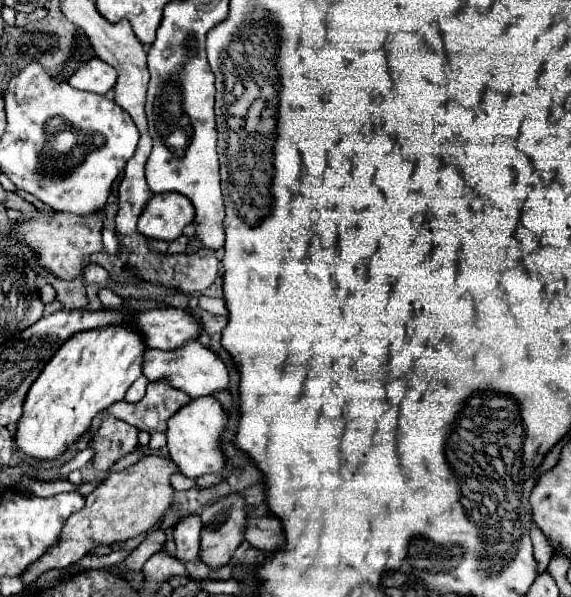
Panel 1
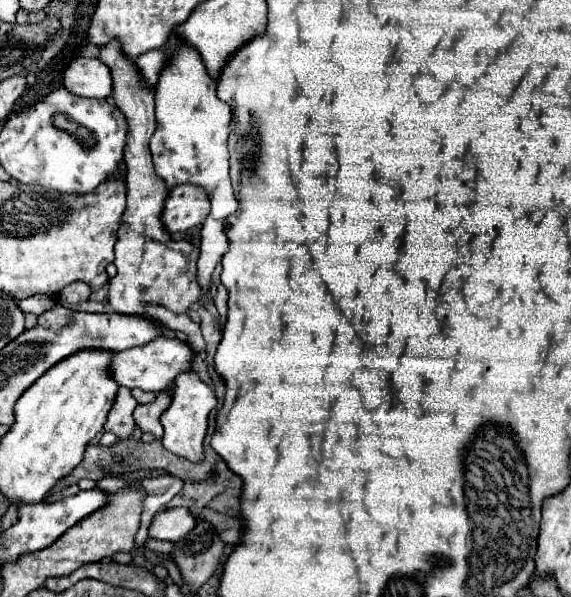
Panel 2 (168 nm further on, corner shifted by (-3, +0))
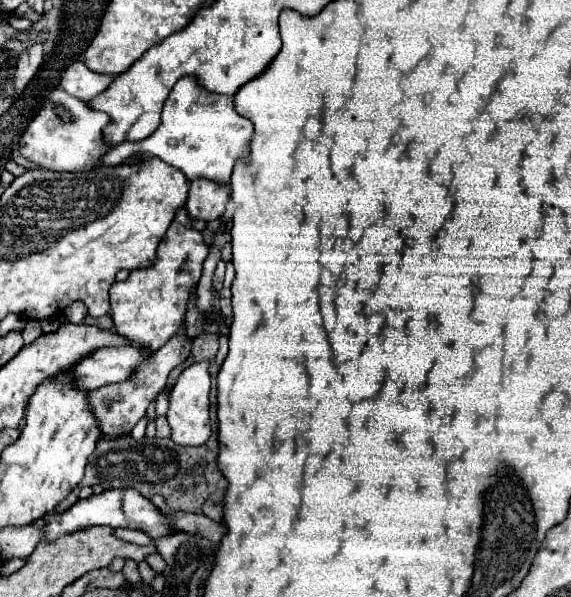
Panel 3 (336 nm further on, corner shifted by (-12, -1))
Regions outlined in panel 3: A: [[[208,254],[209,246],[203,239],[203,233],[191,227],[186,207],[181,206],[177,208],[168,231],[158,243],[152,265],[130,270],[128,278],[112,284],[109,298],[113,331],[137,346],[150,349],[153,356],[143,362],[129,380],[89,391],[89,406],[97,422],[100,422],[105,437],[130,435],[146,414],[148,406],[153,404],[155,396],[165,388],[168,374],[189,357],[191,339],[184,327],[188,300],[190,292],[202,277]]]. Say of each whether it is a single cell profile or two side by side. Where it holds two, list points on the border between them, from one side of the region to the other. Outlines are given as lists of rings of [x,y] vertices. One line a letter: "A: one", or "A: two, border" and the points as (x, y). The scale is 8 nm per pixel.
A: two, border (183, 327), (168, 339), (153, 352)

